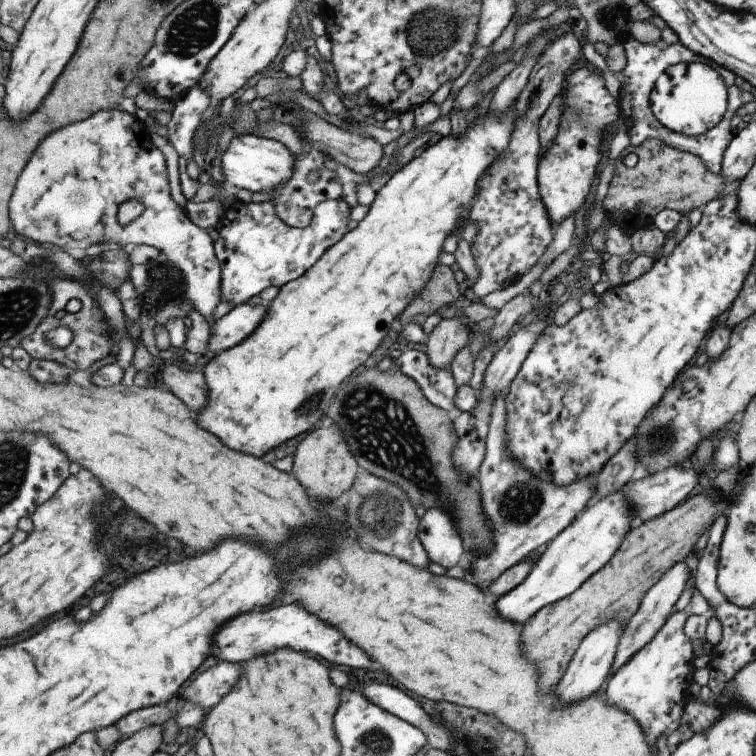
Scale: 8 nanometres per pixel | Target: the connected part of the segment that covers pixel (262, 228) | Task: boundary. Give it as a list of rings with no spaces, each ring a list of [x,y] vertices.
[[[273,199],[265,202],[233,203],[229,206],[219,227],[220,238],[215,242],[223,266],[223,300],[234,306],[248,304],[254,296],[262,294],[266,288],[282,288],[293,280],[298,280],[308,270],[320,262],[320,259],[338,244],[351,230],[352,206],[342,199],[330,199],[322,202],[316,209],[314,222],[308,228],[294,228],[282,220],[278,206]]]

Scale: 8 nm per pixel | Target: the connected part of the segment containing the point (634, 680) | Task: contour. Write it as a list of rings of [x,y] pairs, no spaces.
[[[688,609],[672,613],[660,632],[644,646],[638,654],[634,654],[616,674],[610,675],[606,688],[608,704],[619,706],[628,712],[642,728],[646,742],[652,744],[654,752],[658,752],[654,742],[660,736],[670,736],[680,726],[681,717],[689,698],[689,684],[693,682],[694,648],[684,632],[684,623],[690,615]]]

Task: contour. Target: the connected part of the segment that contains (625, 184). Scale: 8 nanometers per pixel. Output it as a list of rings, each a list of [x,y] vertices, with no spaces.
[[[646,139],[640,146],[628,145],[617,157],[604,210],[620,228],[635,232],[646,228],[664,209],[677,210],[682,216],[688,216],[694,209],[702,210],[724,188],[722,174],[712,174],[695,154],[672,148],[660,140]]]

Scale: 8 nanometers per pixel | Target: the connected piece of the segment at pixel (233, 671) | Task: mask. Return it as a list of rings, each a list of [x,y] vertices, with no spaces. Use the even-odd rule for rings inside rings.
[[[220,662],[218,666],[200,674],[196,682],[185,690],[184,698],[211,711],[232,692],[234,684],[240,682],[242,678],[240,674],[242,674],[242,664]]]

